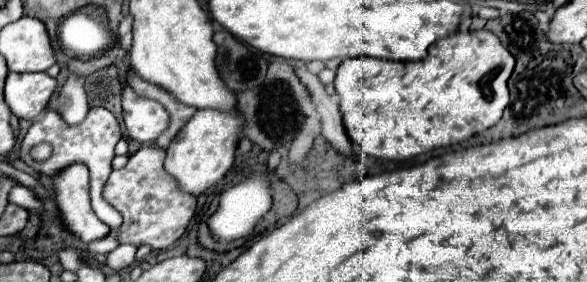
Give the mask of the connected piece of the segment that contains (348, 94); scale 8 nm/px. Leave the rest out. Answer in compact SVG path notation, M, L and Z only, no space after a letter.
M460 30L452 38L436 40L428 48L428 56L420 62L400 64L368 56L348 58L340 64L338 80L334 80L334 86L340 96L340 110L350 140L374 158L406 160L436 146L456 144L476 132L494 126L510 98L506 82L512 70L512 54L500 46L500 40L492 32Z

